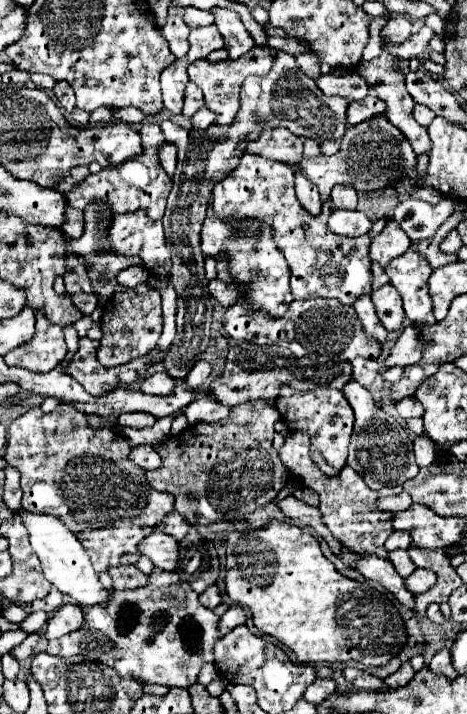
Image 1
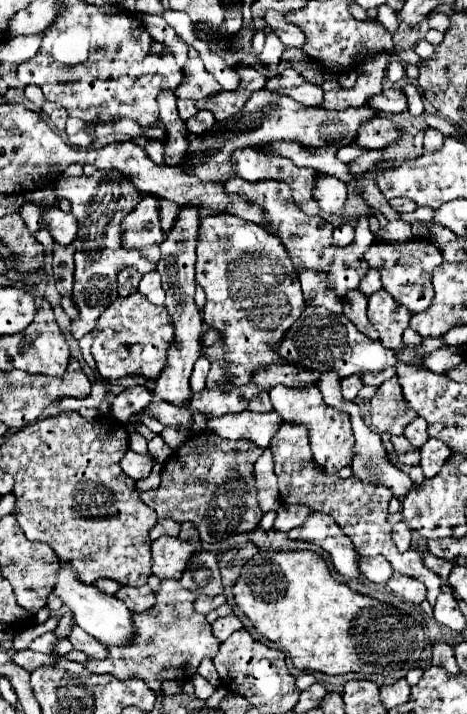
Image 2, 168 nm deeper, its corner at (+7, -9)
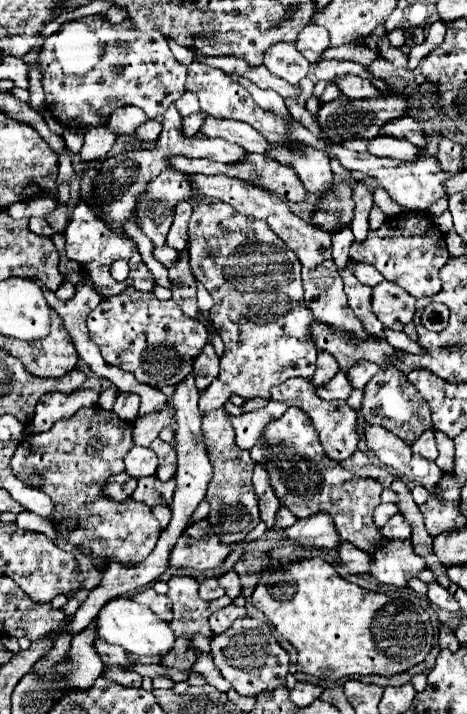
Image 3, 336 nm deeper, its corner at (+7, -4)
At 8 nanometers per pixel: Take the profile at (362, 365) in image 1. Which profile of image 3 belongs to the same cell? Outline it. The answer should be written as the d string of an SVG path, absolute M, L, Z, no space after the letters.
M338 372L338 374L330 380L330 384L326 384L326 386L322 386L322 388L318 386L316 390L318 390L318 396L324 398L324 400L346 400L354 388L352 388L348 376L346 376L344 372Z

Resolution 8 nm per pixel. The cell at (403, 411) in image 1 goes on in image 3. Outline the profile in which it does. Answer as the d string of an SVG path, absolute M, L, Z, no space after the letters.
M424 430L414 442L412 442L412 452L420 454L422 458L436 460L436 442L434 442L434 430Z

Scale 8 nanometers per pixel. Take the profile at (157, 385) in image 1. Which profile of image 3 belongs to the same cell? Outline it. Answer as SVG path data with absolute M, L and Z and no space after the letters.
M120 392L116 402L114 402L114 412L126 422L134 422L138 406L140 406L140 396L138 394L134 394L134 392Z

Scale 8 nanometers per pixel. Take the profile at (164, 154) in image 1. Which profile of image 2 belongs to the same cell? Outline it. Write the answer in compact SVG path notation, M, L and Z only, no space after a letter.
M148 141L144 145L144 151L154 163L164 163L164 143L162 141Z

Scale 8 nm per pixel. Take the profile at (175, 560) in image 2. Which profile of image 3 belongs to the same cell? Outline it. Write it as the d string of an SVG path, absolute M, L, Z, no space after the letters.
M200 520L182 532L170 552L168 568L194 568L204 572L208 568L216 568L228 556L228 552L228 546L220 544L220 540L216 540L216 534L212 534L210 524L206 520Z

